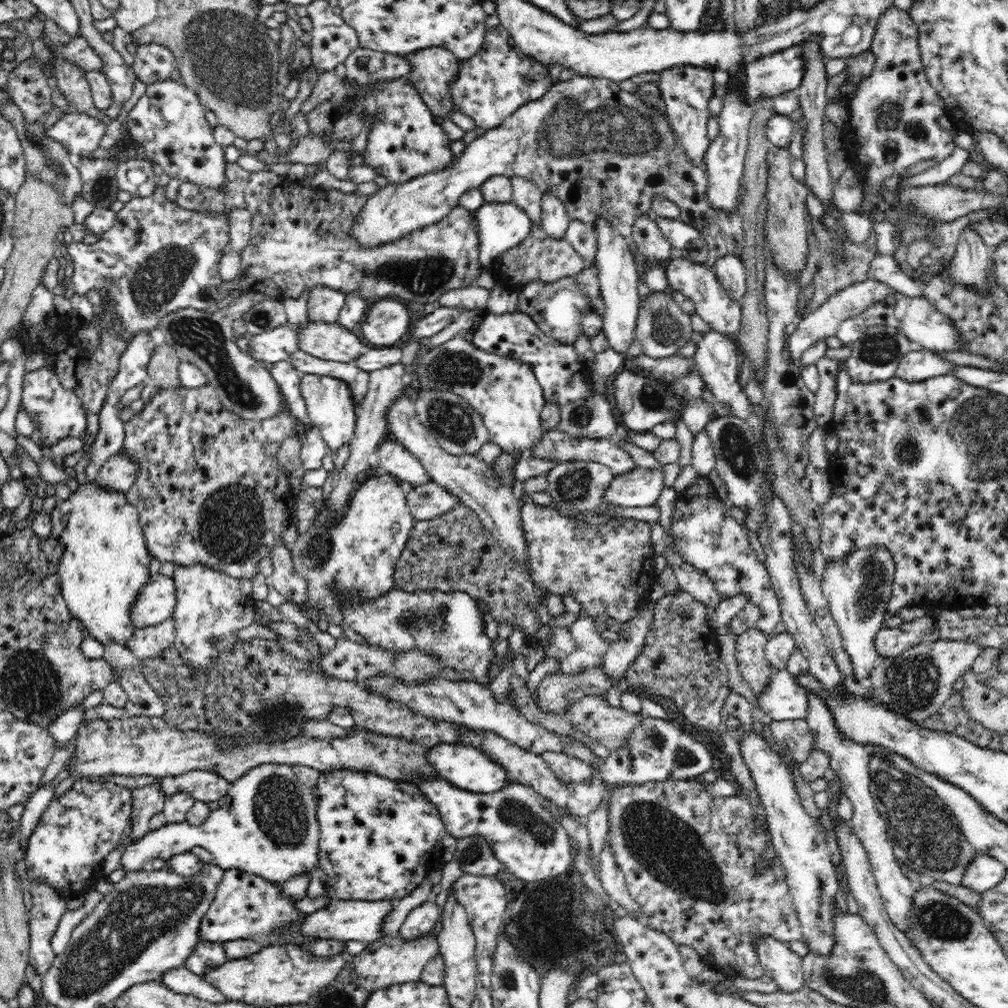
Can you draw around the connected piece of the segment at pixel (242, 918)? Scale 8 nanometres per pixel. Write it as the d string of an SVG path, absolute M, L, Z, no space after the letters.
M225 870L222 880L216 889L214 901L210 909L201 917L199 942L226 943L232 940L252 940L262 945L294 944L302 945L316 956L332 956L345 951L345 943L329 942L328 940L309 940L309 938L293 938L291 934L275 936L275 929L304 919L305 916L295 908L295 902L280 895L280 886L272 885L258 875L242 870Z

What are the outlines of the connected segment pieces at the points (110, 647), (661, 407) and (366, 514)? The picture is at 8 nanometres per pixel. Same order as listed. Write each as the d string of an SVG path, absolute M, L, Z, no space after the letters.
M118 643L105 644L102 657L107 660L115 672L117 672L117 683L126 691L128 703L125 708L130 716L162 717L166 707L150 686L140 668L143 668L141 659L134 657L127 646Z
M623 370L613 378L612 401L618 418L628 431L633 433L651 432L658 424L675 424L675 438L680 443L680 457L678 466L681 468L692 462L693 435L683 422L682 404L675 397L675 393L661 380L651 375L638 375L632 371Z
M379 471L371 475L355 491L350 500L348 509L338 524L327 530L320 525L311 526L306 535L298 535L294 543L292 561L294 569L304 576L307 582L309 604L321 608L321 619L317 626L321 631L326 631L329 624L343 626L342 611L340 605L334 599L334 592L357 592L361 598L378 598L384 592L394 589L392 574L395 565L408 542L410 530L414 526L414 517L408 507L406 487L402 487L399 480L392 474Z

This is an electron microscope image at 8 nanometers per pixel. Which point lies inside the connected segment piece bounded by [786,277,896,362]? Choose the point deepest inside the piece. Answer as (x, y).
(849, 302)

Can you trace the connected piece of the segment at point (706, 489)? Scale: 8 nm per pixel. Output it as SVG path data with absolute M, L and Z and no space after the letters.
M699 475L694 484L679 494L672 512L672 534L675 546L686 563L704 571L723 597L747 594L759 606L761 615L756 628L772 636L781 619L781 608L767 569L756 559L748 532L732 517L729 504L716 496L708 476Z

